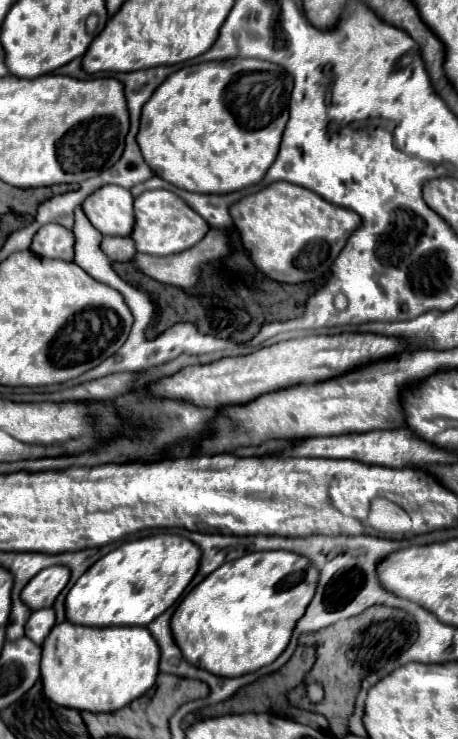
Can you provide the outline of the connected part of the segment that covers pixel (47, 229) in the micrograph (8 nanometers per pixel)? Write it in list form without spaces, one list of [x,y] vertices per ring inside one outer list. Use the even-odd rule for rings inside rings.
[[[48,223],[38,229],[38,233],[32,239],[30,249],[46,259],[62,259],[72,261],[74,257],[74,235],[70,229],[64,229],[62,225]]]

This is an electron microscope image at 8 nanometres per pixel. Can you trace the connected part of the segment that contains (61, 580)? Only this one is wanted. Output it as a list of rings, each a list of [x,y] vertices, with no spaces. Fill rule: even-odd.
[[[52,567],[44,569],[44,573],[38,573],[28,581],[28,585],[22,589],[20,599],[24,599],[24,605],[28,605],[32,611],[52,607],[58,593],[64,589],[64,585],[70,579],[70,571],[66,567]]]

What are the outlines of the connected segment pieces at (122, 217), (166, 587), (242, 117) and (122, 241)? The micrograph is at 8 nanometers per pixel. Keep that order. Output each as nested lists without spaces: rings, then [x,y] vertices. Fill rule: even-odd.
[[[106,185],[88,195],[82,209],[102,235],[128,235],[134,225],[132,201],[130,191]]]
[[[152,535],[128,541],[98,559],[66,595],[66,619],[88,627],[146,627],[186,589],[200,561],[200,549],[180,535]]]
[[[224,59],[182,67],[146,101],[136,135],[144,161],[156,177],[194,193],[232,193],[258,183],[276,159],[288,121],[292,77],[274,63],[260,59]]]
[[[104,237],[100,245],[112,261],[130,261],[136,253],[130,237]]]

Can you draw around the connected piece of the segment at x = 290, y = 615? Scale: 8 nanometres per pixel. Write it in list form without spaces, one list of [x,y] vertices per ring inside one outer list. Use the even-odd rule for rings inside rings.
[[[256,551],[228,561],[184,595],[170,629],[184,659],[220,677],[238,677],[270,665],[288,645],[296,621],[316,589],[318,571],[290,551]]]

